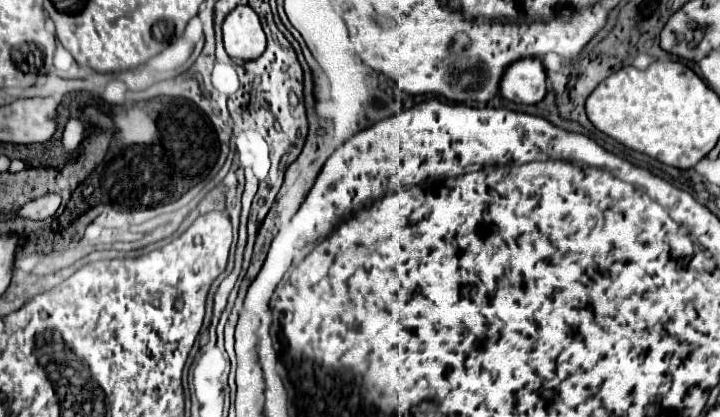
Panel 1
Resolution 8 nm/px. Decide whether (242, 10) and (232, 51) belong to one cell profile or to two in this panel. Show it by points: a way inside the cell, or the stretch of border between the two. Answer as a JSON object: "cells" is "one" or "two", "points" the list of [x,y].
{"cells":"one","points":[[246,18],[237,48]]}

